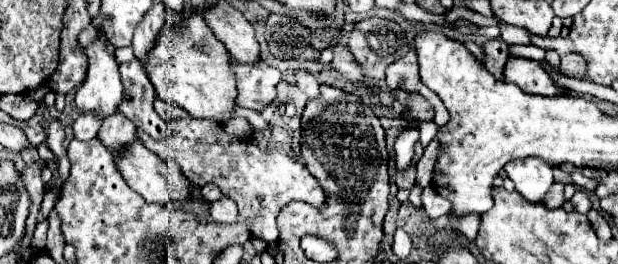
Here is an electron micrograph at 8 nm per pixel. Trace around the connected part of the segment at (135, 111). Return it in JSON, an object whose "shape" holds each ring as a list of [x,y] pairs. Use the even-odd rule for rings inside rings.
{"shape":[[[137,59],[131,63],[119,65],[121,81],[125,87],[123,103],[119,105],[119,111],[141,131],[151,135],[155,141],[167,139],[169,129],[167,123],[157,115],[153,103],[157,99],[157,91],[149,77],[145,75],[145,69]]]}

